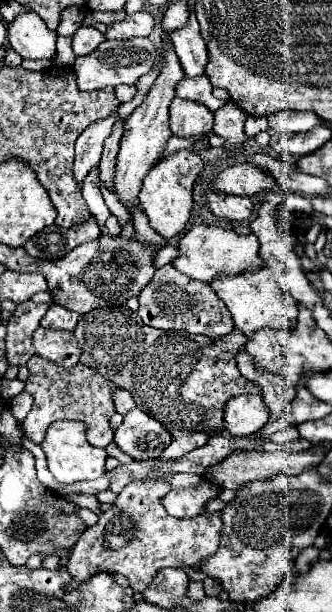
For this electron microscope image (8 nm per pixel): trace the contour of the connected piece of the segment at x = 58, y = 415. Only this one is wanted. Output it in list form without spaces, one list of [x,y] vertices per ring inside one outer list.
[[[33,355],[27,361],[27,367],[29,367],[29,379],[25,381],[25,391],[29,391],[35,397],[33,409],[23,421],[23,429],[29,435],[29,439],[41,443],[45,439],[47,427],[53,421],[75,419],[87,423],[89,427],[87,437],[95,447],[107,447],[113,441],[113,429],[109,425],[109,419],[115,415],[113,391],[117,389],[117,385],[113,381],[109,381],[99,371],[83,363],[77,363],[71,369],[63,369],[39,355]]]

